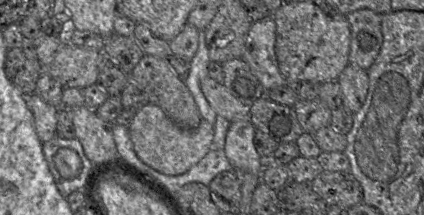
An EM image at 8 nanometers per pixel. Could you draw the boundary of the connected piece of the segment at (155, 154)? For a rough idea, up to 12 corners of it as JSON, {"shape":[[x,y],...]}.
{"shape":[[160,107],[135,111],[137,157],[184,174],[213,148],[214,125],[183,129]]}

